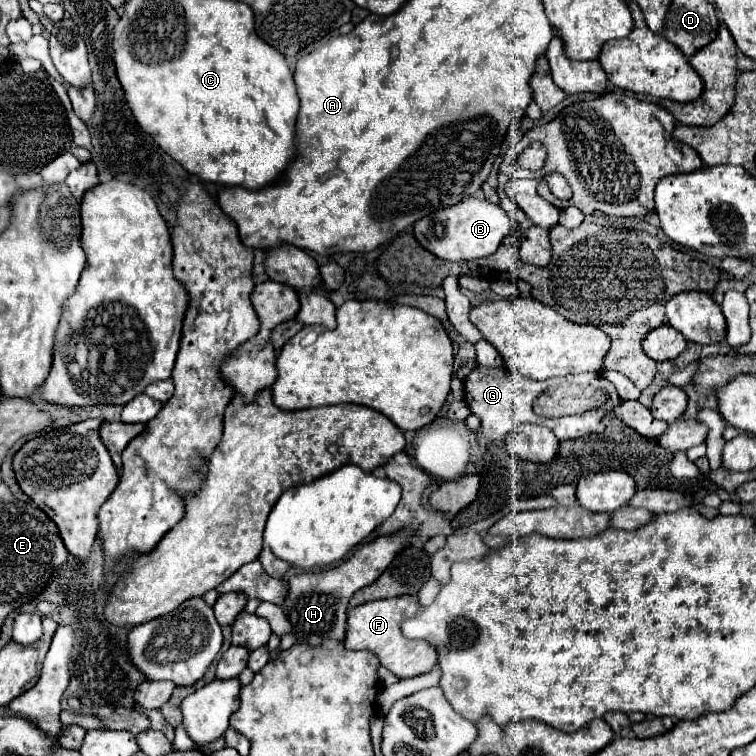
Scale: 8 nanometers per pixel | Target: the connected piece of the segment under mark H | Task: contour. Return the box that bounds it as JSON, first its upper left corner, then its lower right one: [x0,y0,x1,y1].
[257,533,411,647]

